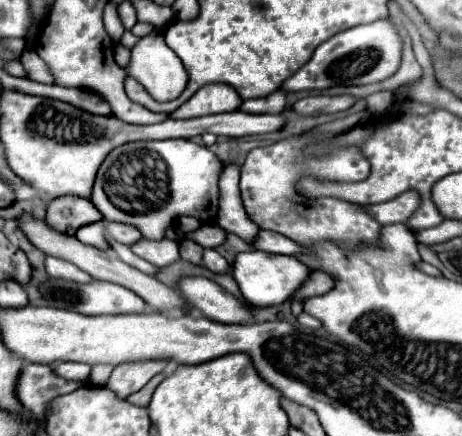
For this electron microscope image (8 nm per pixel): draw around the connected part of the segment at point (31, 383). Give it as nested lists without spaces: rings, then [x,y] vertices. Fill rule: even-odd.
[[[28,363],[22,369],[18,381],[18,399],[36,419],[42,419],[46,411],[46,403],[50,399],[64,393],[72,393],[80,387],[84,387],[84,383],[72,383],[56,377],[48,365]]]

